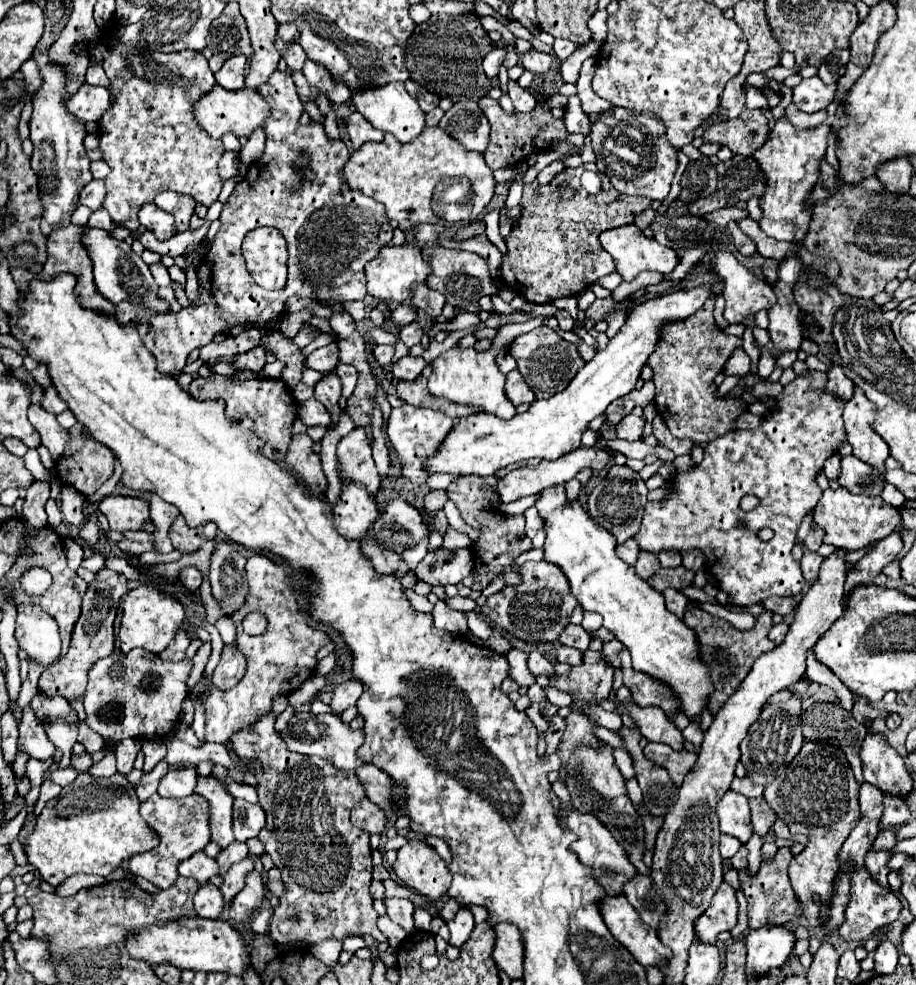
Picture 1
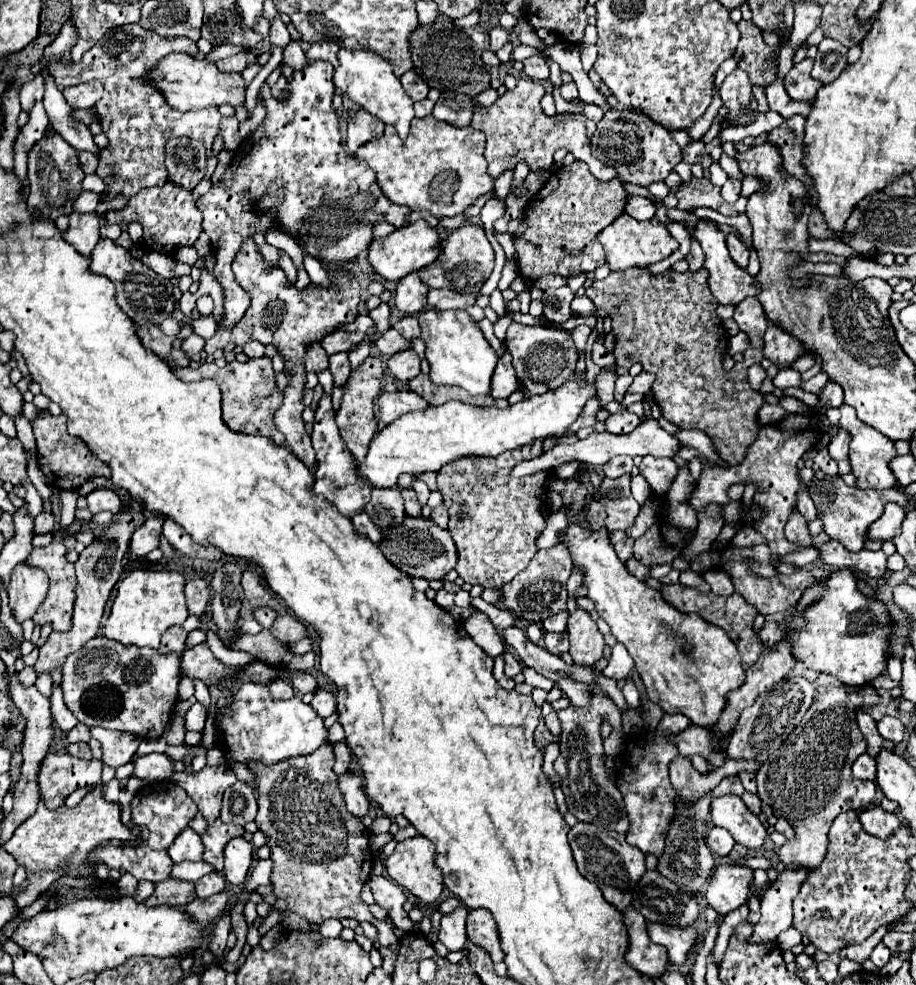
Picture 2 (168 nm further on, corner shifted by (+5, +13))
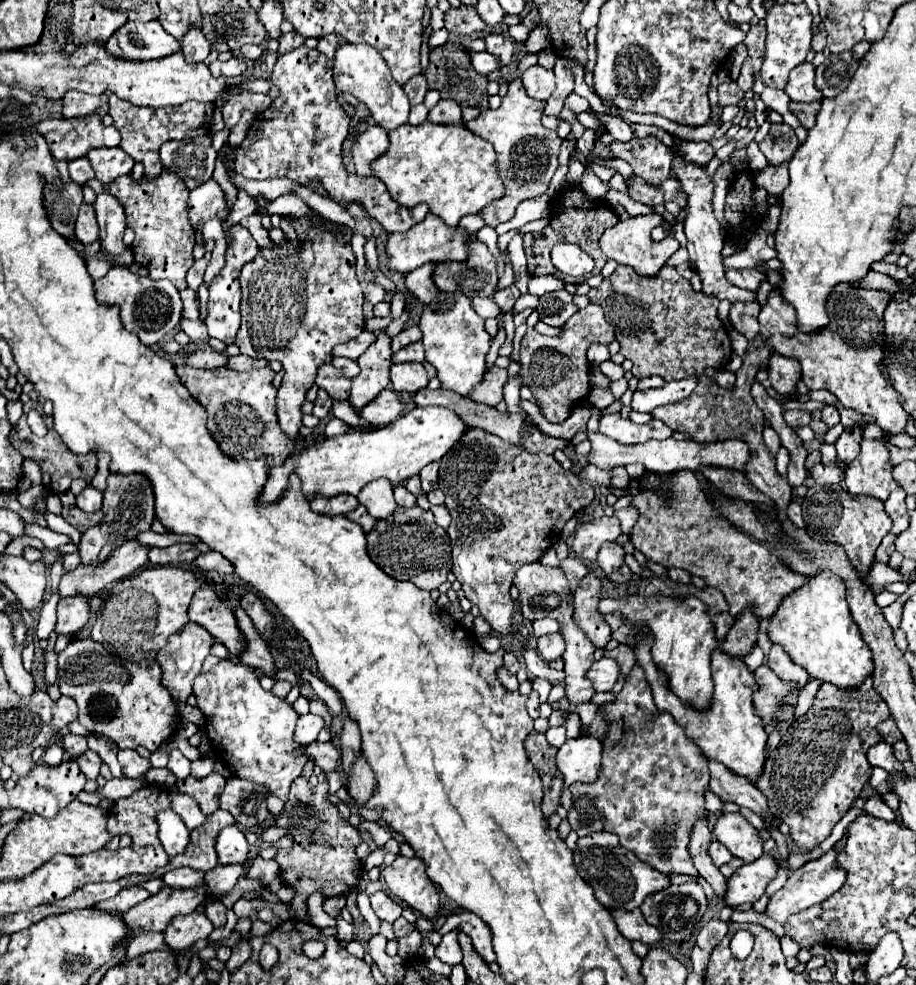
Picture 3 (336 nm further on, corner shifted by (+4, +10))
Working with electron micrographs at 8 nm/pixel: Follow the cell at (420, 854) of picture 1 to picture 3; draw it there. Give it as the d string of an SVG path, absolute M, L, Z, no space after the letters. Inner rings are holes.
M398 856L390 866L382 870L382 876L390 892L410 908L430 920L438 914L438 890L428 880L426 864L418 856Z

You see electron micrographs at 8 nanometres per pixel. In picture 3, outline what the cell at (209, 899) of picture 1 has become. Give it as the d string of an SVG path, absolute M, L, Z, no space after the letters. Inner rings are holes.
M226 864L226 866L216 866L212 872L206 874L206 884L212 888L212 892L230 892L236 884L236 880L244 874L242 864Z

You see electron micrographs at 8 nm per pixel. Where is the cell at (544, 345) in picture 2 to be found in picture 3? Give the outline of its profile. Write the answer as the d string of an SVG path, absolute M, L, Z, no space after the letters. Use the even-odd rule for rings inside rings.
M588 304L586 308L578 310L568 320L568 324L564 324L560 336L542 336L534 328L528 328L520 348L520 356L522 356L520 376L522 376L522 384L532 390L534 398L540 404L540 412L548 422L564 422L570 416L572 408L582 398L588 396L590 364L586 352L590 344L608 346L612 340L614 340L614 330L604 320L604 310L598 304Z

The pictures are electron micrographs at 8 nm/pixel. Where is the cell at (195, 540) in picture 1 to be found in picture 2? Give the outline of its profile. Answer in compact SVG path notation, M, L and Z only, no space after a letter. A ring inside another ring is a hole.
M165 519L165 525L163 525L163 537L171 543L171 547L175 551L179 551L181 555L187 555L187 557L201 557L201 559L217 559L221 555L221 551L215 547L215 545L199 545L195 543L187 533L185 529L175 523L173 519Z

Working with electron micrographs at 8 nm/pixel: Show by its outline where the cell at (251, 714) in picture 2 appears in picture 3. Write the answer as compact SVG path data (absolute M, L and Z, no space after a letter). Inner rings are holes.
M220 660L210 672L198 674L194 680L194 696L206 718L208 738L230 772L238 778L268 784L270 792L286 802L292 782L300 776L308 762L304 756L294 754L302 748L292 740L298 720L294 708L264 690L252 668L234 660Z

